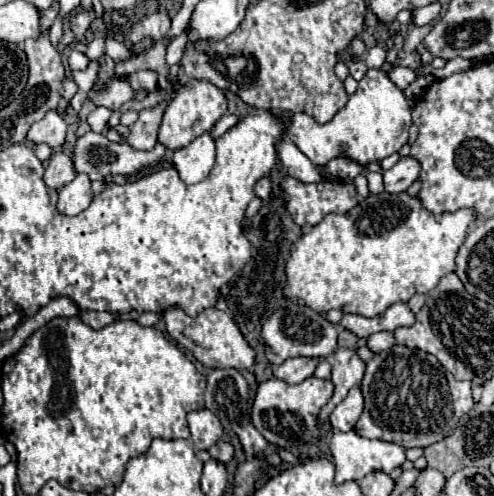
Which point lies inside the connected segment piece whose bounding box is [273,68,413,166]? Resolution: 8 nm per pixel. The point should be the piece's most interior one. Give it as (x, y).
(375, 123)

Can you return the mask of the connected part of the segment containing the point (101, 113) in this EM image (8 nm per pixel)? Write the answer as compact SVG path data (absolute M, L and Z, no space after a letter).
M97 106L97 108L87 116L87 124L91 126L91 130L93 130L93 132L103 132L103 128L105 128L105 124L107 124L109 116L111 116L111 112L109 112L107 108Z

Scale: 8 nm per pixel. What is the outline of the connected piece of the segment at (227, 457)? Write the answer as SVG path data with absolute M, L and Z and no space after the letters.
M219 440L215 446L211 446L211 450L207 450L209 454L211 454L211 458L215 458L215 460L219 460L219 462L223 462L223 464L227 464L227 462L231 462L231 458L233 458L233 446L231 444L227 444L227 442L223 442L223 440Z

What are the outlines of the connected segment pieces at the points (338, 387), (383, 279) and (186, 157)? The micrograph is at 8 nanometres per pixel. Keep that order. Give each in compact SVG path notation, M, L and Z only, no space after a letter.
M339 348L333 356L333 382L335 382L335 394L333 398L327 402L327 406L323 406L319 420L327 422L331 410L347 396L347 392L361 382L363 378L363 370L365 370L365 362L359 358L359 354L351 348Z
M371 194L361 200L347 214L327 214L311 232L303 234L293 246L285 266L287 284L283 288L285 298L293 302L305 302L311 310L327 314L329 310L341 310L345 314L359 314L371 318L383 314L395 302L407 302L413 294L431 292L439 278L455 270L455 256L465 242L469 226L475 222L473 210L457 210L431 214L409 194Z
M209 132L201 134L189 146L175 152L173 164L185 184L203 180L215 164L215 138Z

